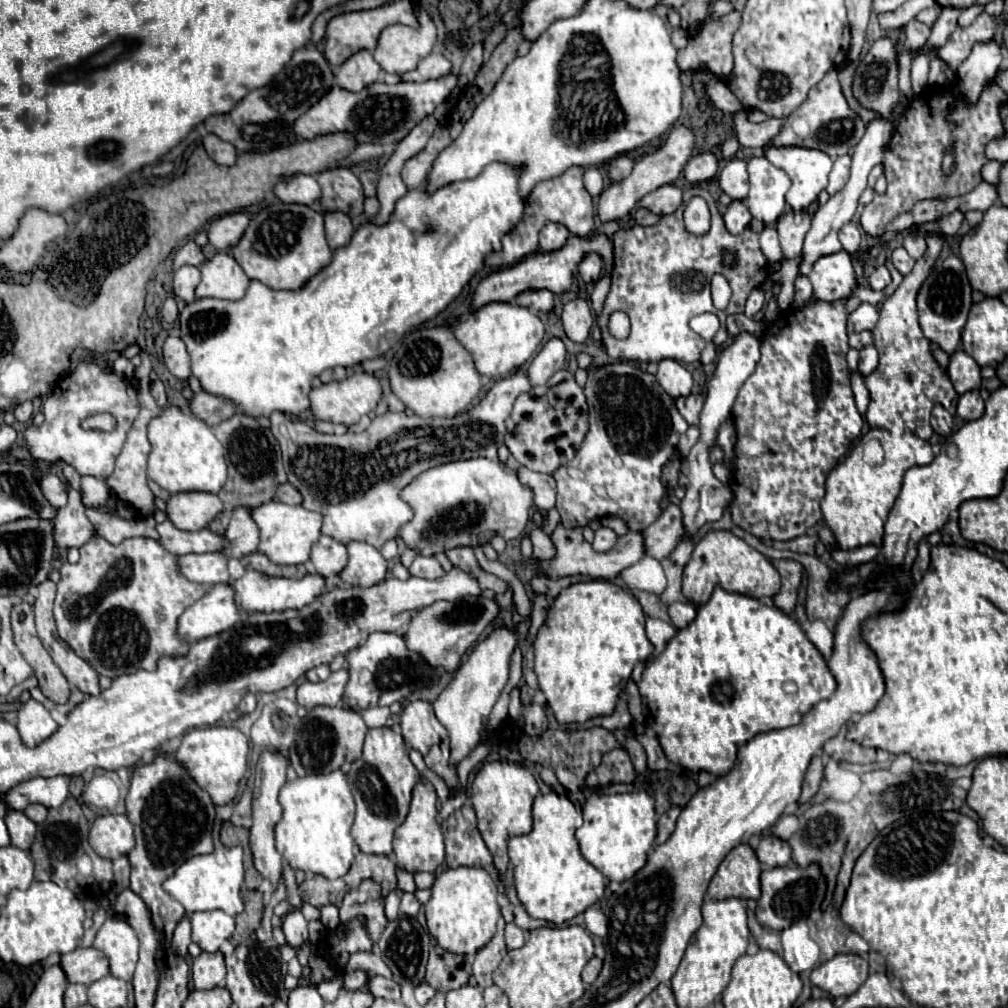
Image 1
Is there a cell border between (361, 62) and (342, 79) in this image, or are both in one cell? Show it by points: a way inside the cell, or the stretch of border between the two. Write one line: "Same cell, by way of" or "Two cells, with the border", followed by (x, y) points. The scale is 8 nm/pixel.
Same cell, by way of (360, 72)

